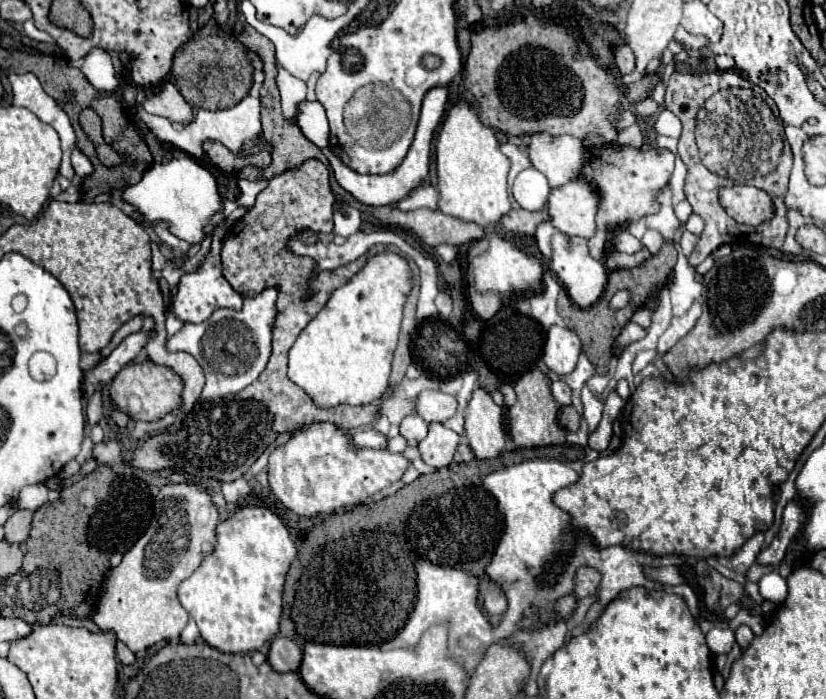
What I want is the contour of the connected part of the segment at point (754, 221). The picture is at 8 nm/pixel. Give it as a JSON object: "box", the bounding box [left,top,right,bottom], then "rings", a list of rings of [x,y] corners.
{"box":[718,185,773,226],"rings":[[[732,185],[720,189],[718,197],[727,214],[739,224],[757,226],[773,216],[772,199],[762,189]]]}

